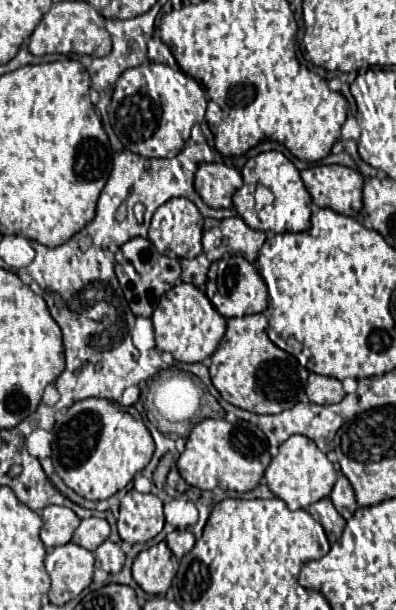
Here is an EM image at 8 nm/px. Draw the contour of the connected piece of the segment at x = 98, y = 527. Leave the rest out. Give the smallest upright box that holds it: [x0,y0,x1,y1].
[72,518,110,552]

